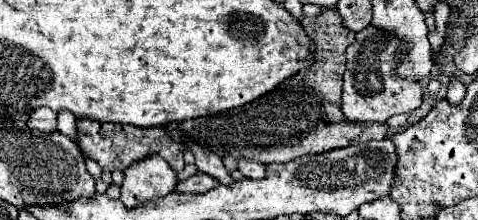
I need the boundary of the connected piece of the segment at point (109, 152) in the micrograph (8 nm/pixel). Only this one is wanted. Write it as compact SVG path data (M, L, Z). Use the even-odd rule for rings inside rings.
M77 119L77 133L79 149L91 159L95 159L107 171L125 171L131 163L141 161L149 155L161 155L175 171L181 171L185 165L181 147L167 135L163 127L135 127L123 123L99 123L93 119Z

